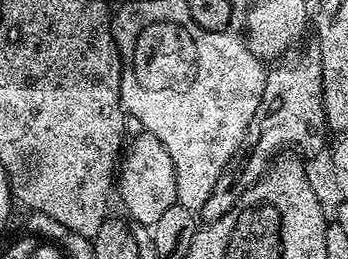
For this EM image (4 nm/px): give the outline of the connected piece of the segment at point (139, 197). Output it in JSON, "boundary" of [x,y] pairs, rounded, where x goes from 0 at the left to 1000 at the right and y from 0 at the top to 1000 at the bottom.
{"boundary":[[[399,514],[382,537],[336,649],[336,768],[353,780],[356,807],[388,842],[391,865],[443,869],[463,842],[463,822],[474,822],[474,807],[509,780],[509,683],[497,606],[486,606],[486,575],[474,575],[474,560],[451,544],[451,529]]]}

